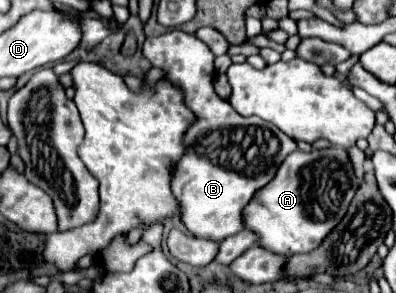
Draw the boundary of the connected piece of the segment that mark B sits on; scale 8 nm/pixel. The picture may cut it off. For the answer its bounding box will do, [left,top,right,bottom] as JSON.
[142,30,298,242]

